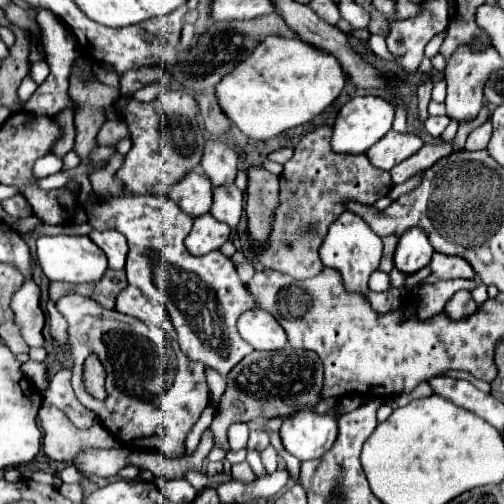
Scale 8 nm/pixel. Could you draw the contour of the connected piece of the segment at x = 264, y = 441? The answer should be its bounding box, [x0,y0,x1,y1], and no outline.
[248,428,268,450]

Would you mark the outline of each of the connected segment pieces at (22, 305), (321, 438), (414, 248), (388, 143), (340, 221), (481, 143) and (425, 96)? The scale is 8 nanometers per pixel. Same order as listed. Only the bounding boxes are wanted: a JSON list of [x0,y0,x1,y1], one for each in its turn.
[[12,280,44,348],[280,410,338,460],[394,226,434,274],[368,130,424,170],[320,212,408,312],[466,120,492,150],[418,82,432,122]]

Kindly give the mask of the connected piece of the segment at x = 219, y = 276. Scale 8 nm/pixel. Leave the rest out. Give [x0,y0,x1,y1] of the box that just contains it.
[88,194,256,376]

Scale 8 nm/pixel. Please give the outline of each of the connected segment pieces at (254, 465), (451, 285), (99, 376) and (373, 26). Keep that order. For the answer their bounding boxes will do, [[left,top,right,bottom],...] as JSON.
[[246,450,266,478],[418,278,478,318],[84,354,106,399],[370,8,388,34]]

